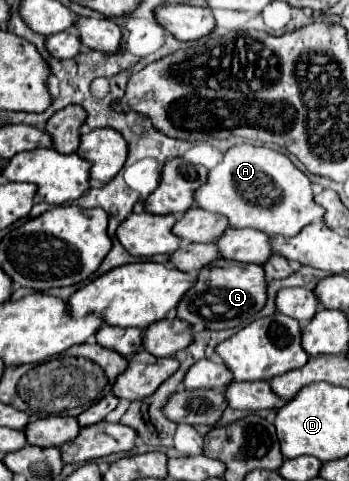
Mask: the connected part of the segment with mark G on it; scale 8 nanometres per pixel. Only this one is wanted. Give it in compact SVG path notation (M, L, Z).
M224 260L224 266L214 262L198 272L196 284L184 294L180 306L176 306L176 318L210 330L236 328L252 322L254 314L262 310L266 302L266 276L260 264L240 264L236 260Z

